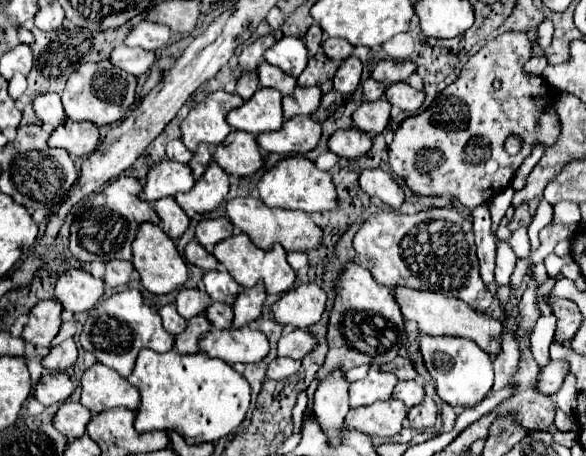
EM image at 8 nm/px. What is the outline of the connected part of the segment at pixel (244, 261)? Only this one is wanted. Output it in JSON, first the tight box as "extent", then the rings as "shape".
{"extent":[213,234,295,296],"shape":[[[237,234],[237,236],[227,238],[225,242],[219,242],[219,246],[215,246],[213,254],[229,270],[229,274],[245,288],[251,288],[259,280],[263,280],[265,286],[267,286],[267,294],[277,296],[277,294],[283,294],[283,292],[291,290],[291,286],[295,284],[295,270],[289,266],[287,252],[283,250],[283,246],[275,246],[275,250],[265,252],[265,250],[257,248],[247,238],[247,234]]]}

